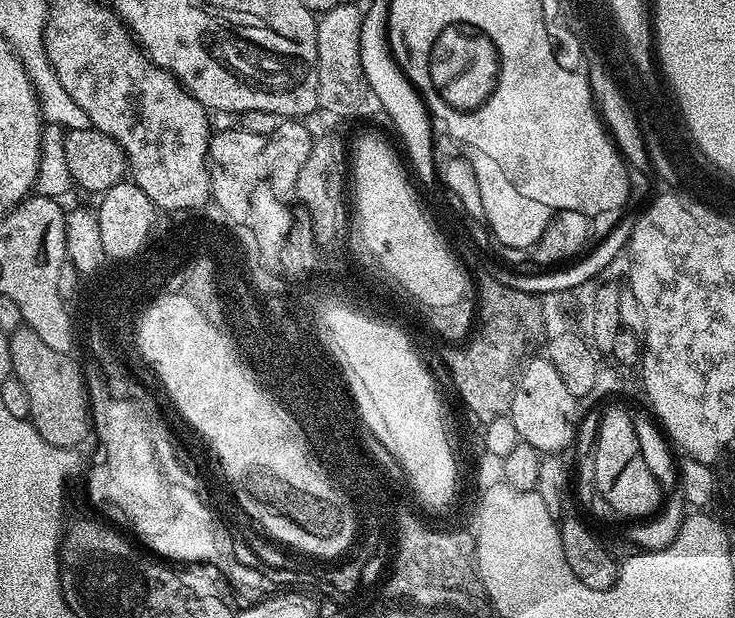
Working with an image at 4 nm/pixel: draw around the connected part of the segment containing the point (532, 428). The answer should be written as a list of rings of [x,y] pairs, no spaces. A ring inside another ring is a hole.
[[[533,355],[520,368],[514,381],[507,415],[512,417],[514,430],[518,430],[521,441],[534,446],[542,454],[560,454],[573,447],[578,429],[576,404],[578,398],[566,390],[566,382],[554,370],[547,355]]]

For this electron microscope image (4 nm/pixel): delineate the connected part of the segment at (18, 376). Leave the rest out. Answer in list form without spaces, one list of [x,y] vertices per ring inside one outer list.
[[[26,326],[14,329],[8,341],[12,374],[15,380],[22,382],[22,390],[26,390],[26,398],[30,398],[28,414],[38,434],[42,434],[42,438],[50,442],[50,446],[79,449],[79,444],[90,436],[90,399],[81,365],[77,361],[75,364],[72,361],[75,359],[67,352],[50,350],[50,346],[46,346],[46,342],[42,342],[42,338],[38,338],[38,334],[34,334],[34,330]]]

